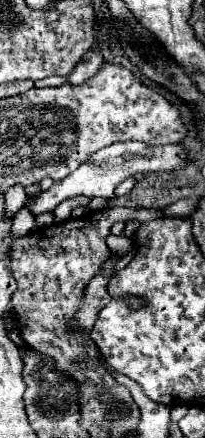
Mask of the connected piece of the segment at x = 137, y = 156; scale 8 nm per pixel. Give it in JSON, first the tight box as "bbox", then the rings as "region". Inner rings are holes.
{"bbox":[24,141,186,217],"region":[[[124,141],[124,143],[112,143],[110,147],[104,147],[96,153],[90,155],[90,159],[86,163],[82,163],[76,171],[72,171],[66,179],[56,181],[48,191],[40,191],[38,197],[34,201],[26,201],[24,207],[30,209],[30,213],[34,217],[38,217],[40,213],[46,211],[54,211],[64,199],[76,197],[76,195],[86,195],[86,197],[112,197],[114,189],[118,183],[122,183],[124,179],[136,175],[136,173],[152,173],[152,171],[172,171],[180,165],[184,165],[186,161],[186,153],[180,145],[162,145],[162,147],[154,147],[148,143],[140,143],[140,141]]]}

